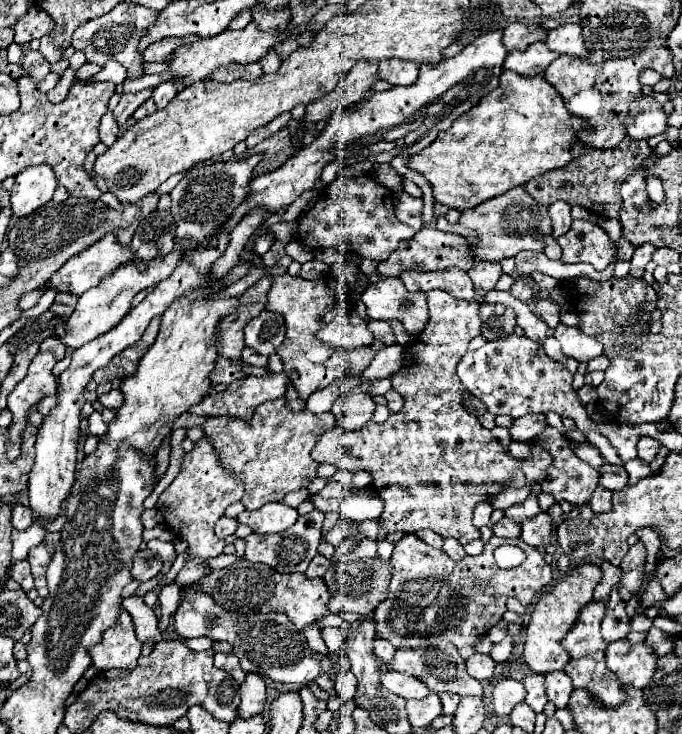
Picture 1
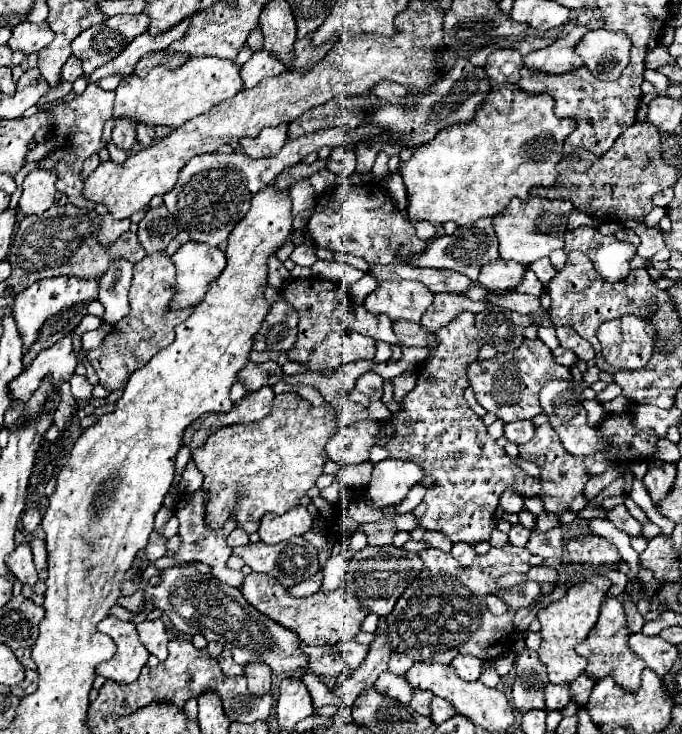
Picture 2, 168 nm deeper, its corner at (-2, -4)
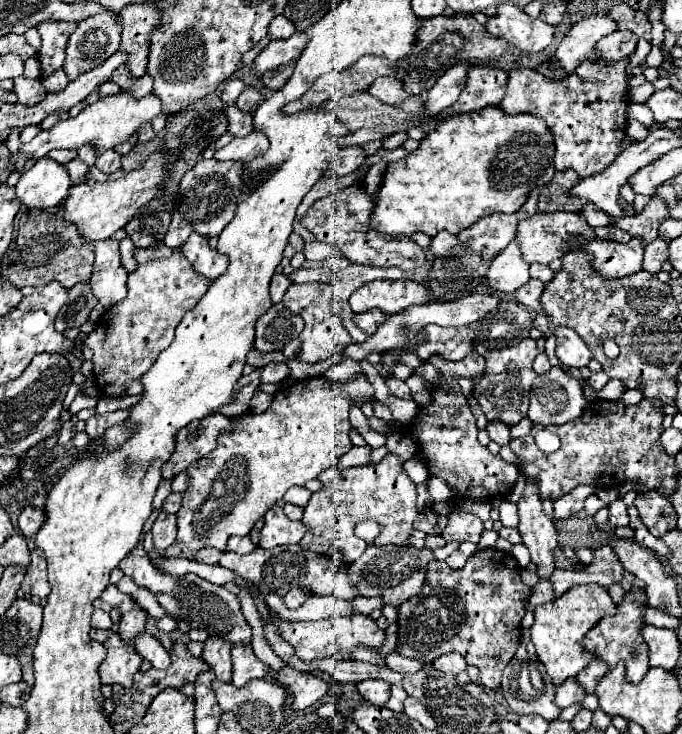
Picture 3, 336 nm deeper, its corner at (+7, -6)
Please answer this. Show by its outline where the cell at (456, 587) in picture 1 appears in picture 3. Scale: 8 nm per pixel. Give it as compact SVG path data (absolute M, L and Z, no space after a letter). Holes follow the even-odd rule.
M483 549L467 559L467 565L461 571L449 569L445 561L429 563L429 579L423 587L423 593L405 601L399 607L399 651L405 657L421 659L423 663L433 663L435 657L457 651L465 657L469 665L479 667L481 685L489 689L501 687L501 673L505 665L513 659L521 643L521 619L525 617L525 601L531 593L523 585L519 565L511 553L499 549Z

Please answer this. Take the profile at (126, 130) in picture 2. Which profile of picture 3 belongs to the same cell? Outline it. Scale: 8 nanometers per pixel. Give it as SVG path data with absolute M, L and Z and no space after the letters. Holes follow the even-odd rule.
M105 151L103 155L97 157L95 167L97 167L99 171L103 171L105 175L111 175L111 173L115 173L117 169L121 169L121 155L119 155L117 151Z

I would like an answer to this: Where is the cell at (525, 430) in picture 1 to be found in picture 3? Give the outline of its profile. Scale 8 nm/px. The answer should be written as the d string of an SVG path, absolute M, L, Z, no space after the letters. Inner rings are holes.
M489 421L485 429L487 429L491 441L495 441L495 443L499 443L499 445L507 445L507 443L509 443L509 427L507 427L505 423Z

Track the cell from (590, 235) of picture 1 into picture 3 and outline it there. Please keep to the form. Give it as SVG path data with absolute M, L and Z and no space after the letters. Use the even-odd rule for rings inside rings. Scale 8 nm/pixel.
M633 237L629 243L613 243L603 239L593 239L589 243L583 243L583 239L573 241L571 251L587 251L593 255L593 267L605 277L605 279L619 279L633 273L639 273L643 269L643 241L639 237Z

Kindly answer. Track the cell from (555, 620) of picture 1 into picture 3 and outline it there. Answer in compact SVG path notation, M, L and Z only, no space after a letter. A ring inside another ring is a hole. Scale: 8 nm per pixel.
M577 585L557 597L553 603L535 605L533 615L535 623L531 627L531 641L551 681L559 685L565 683L569 677L579 675L579 671L583 671L583 667L587 667L595 659L591 651L583 651L583 639L587 631L595 627L605 615L615 615L615 603L599 585Z

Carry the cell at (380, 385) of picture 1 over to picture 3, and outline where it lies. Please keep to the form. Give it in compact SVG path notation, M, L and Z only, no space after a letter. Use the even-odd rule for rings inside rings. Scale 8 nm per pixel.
M341 359L331 369L325 371L325 377L333 379L333 381L347 381L355 373L359 373L359 371L361 371L361 365L357 361L353 361L353 359Z

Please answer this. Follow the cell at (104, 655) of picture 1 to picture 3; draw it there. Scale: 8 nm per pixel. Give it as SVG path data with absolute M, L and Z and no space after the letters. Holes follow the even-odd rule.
M95 631L95 633L97 639L107 647L107 657L99 667L101 683L107 685L119 683L123 687L131 687L133 675L139 671L143 659L117 633L113 631L107 631L107 635L103 635L103 631Z

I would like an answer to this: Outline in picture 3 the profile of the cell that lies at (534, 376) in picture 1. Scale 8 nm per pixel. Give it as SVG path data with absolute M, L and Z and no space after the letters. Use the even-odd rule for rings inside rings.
M523 339L523 343L515 347L493 349L487 353L487 367L485 367L483 379L473 389L473 397L479 401L489 421L501 421L511 427L511 425L517 425L527 415L531 383L537 377L535 371L531 369L531 363L537 355L535 343L537 343L535 339Z

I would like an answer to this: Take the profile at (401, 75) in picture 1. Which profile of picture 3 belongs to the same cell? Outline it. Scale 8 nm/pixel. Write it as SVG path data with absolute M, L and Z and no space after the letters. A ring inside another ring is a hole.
M379 77L375 79L375 83L371 83L367 91L385 105L397 105L407 97L407 91L403 89L401 81L395 77Z

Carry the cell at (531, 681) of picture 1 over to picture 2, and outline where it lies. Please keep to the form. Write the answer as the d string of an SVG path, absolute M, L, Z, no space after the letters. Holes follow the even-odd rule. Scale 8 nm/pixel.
M546 685L544 687L544 699L546 699L546 711L562 709L570 701L568 685Z

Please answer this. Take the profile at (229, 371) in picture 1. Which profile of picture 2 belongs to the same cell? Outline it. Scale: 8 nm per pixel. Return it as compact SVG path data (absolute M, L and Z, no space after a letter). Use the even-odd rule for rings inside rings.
M248 361L248 365L244 365L244 369L238 373L238 383L244 385L246 393L258 391L264 385L274 385L282 379L282 369L280 365L268 361L268 363L252 363Z

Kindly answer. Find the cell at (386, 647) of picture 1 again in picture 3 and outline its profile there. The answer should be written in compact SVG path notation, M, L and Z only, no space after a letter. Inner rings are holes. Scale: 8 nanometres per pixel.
M389 653L387 655L387 667L393 671L399 671L399 673L415 673L415 671L423 669L425 663L421 663L419 659L409 659L409 657L403 657L397 653Z

